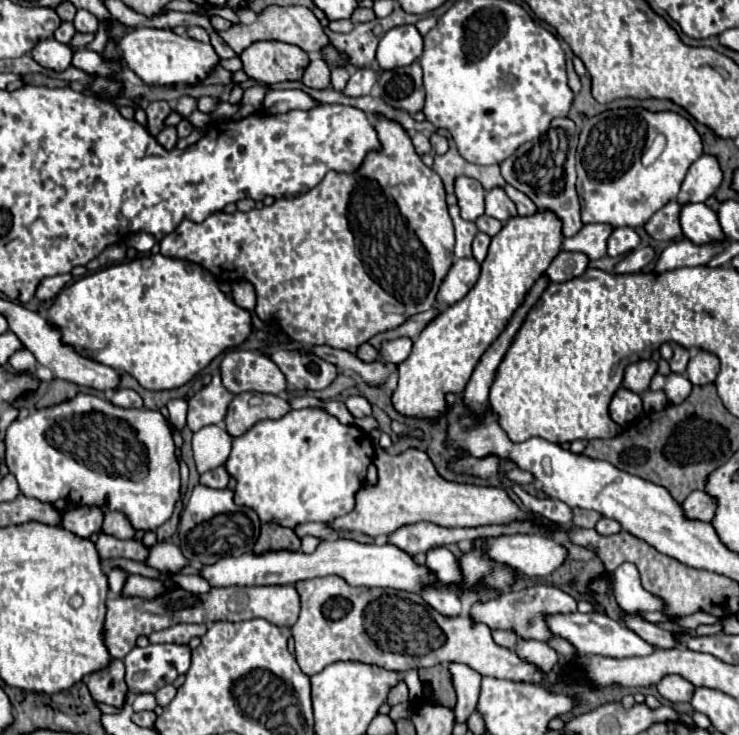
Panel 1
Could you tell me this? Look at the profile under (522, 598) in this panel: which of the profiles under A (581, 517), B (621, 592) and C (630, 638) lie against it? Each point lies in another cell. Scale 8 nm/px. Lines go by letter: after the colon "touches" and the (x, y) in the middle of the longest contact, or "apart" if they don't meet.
A: apart
B: apart
C: touches (556, 615)

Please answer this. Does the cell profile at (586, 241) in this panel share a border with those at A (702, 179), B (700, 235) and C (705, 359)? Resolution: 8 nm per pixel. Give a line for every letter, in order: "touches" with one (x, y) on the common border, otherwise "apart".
A: apart
B: apart
C: apart

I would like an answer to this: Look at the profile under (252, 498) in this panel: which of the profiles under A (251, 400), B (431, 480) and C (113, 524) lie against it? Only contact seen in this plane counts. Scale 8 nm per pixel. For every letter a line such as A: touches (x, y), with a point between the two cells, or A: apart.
A: touches (262, 420)
B: touches (353, 504)
C: apart

